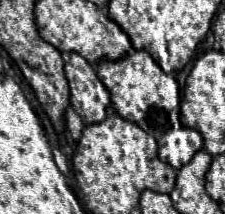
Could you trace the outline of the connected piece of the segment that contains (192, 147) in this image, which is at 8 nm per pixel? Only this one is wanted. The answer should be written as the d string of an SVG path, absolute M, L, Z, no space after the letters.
M193 128L171 130L165 136L161 136L161 140L159 140L159 158L163 162L169 162L175 170L179 170L201 148L203 148L203 138L197 130L193 130Z

